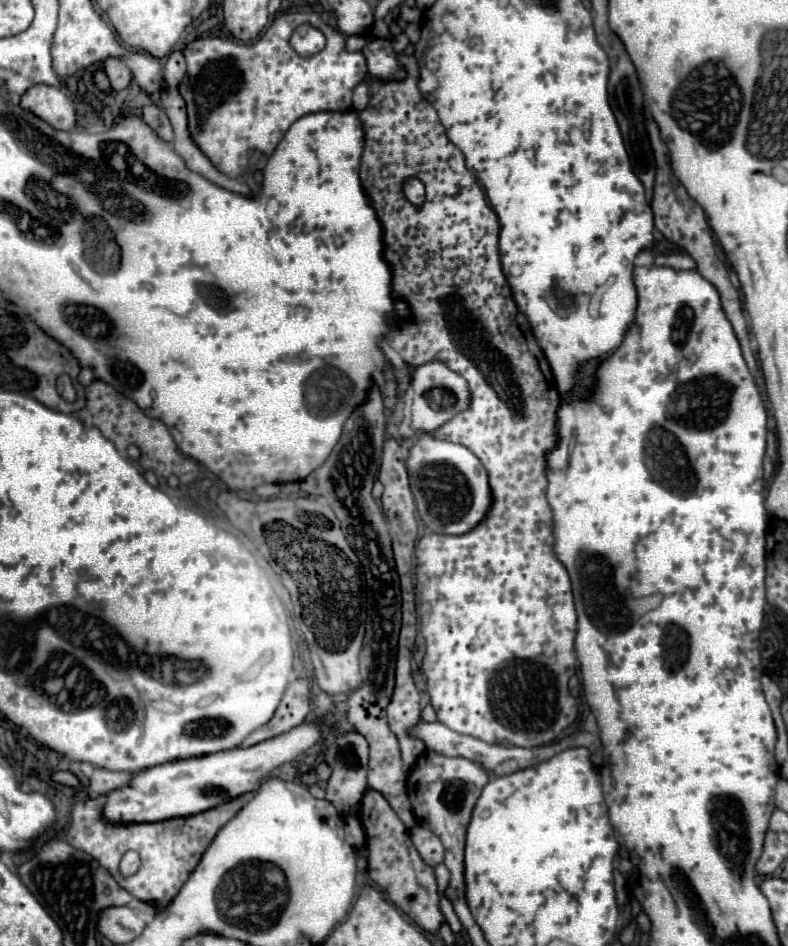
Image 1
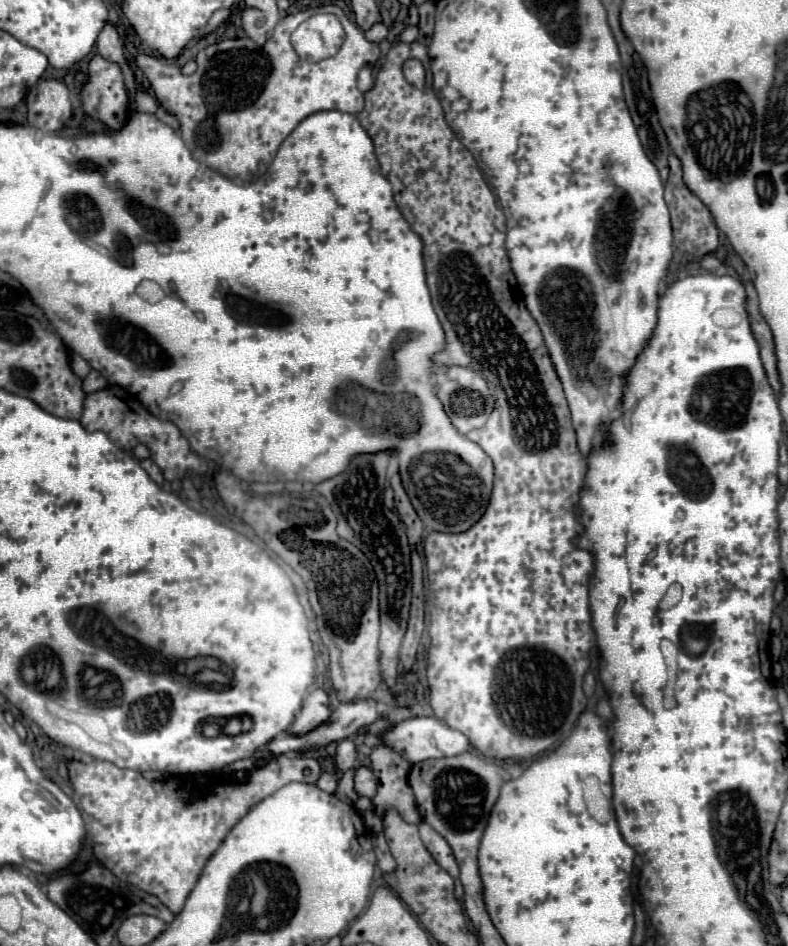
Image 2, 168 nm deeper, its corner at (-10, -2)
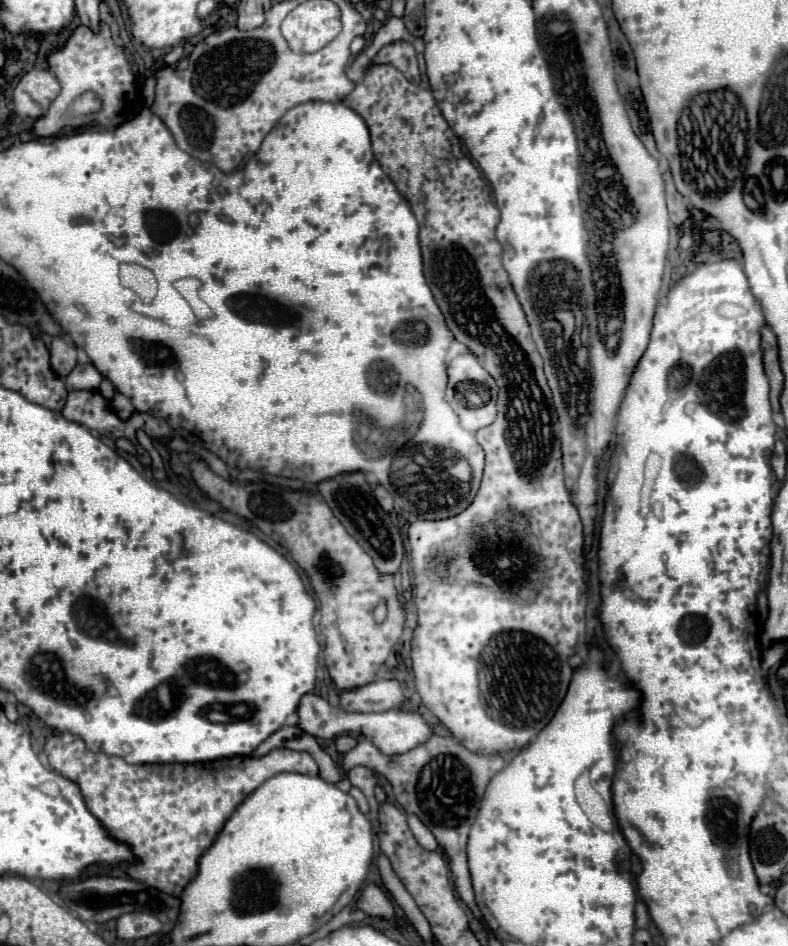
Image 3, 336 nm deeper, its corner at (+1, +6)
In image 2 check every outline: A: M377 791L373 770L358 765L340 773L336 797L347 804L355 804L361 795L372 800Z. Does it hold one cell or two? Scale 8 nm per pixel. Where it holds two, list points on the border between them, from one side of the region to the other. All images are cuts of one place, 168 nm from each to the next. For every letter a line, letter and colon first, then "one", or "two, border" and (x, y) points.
A: two, border (356, 768), (353, 775), (353, 787), (360, 795)

